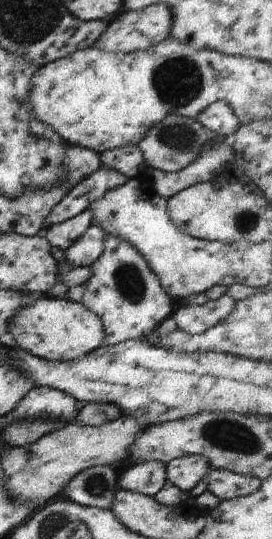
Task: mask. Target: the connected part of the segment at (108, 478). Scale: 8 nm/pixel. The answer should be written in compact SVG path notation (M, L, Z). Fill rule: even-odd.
M98 466L76 474L60 498L72 500L80 505L112 510L112 502L118 489L118 476L112 467Z

